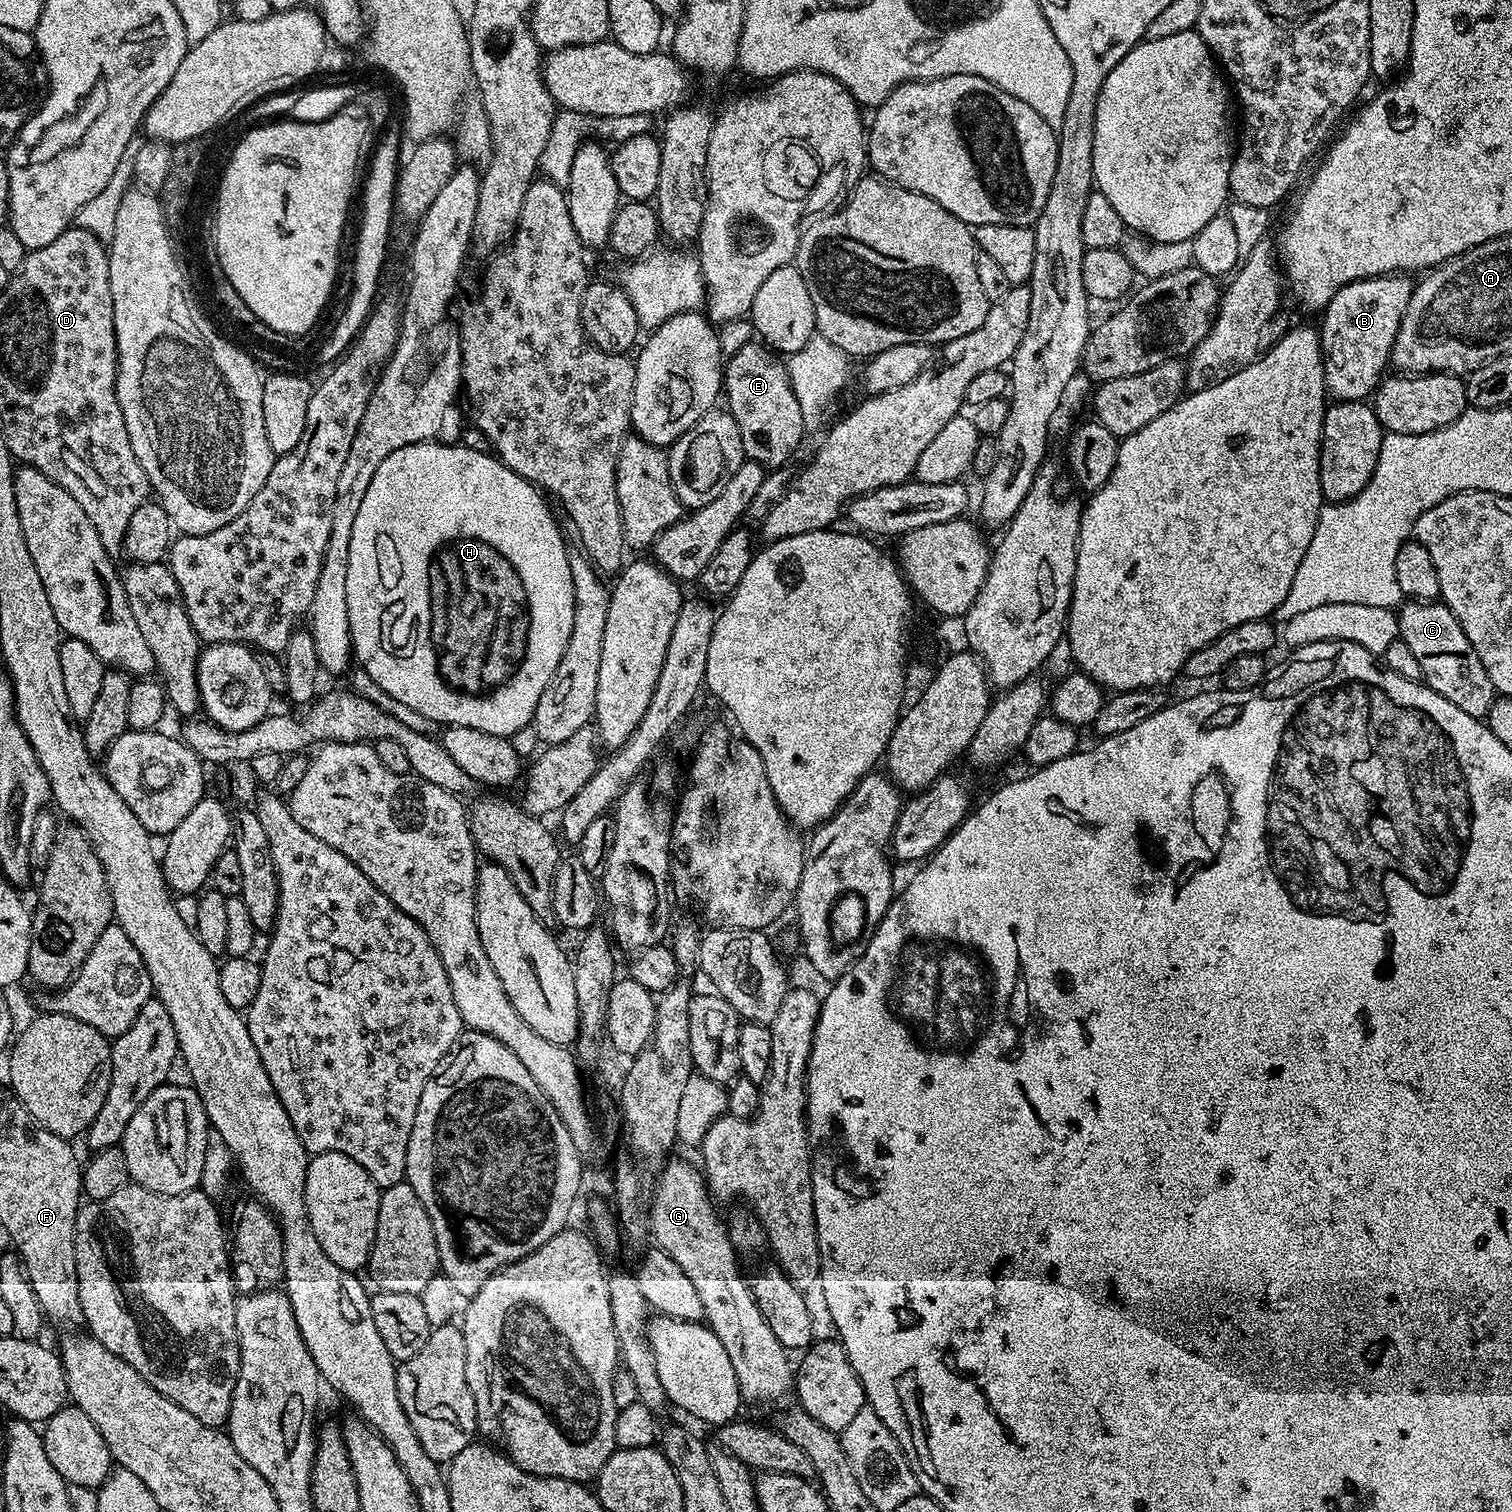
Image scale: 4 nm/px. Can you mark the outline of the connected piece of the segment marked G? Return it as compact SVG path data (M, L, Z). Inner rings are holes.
M669 1159L659 1169L654 1180L654 1199L648 1210L648 1227L651 1239L656 1239L655 1247L665 1252L674 1262L678 1262L682 1274L690 1278L698 1299L702 1302L703 1319L709 1330L722 1342L730 1363L734 1366L734 1378L738 1378L740 1398L745 1405L748 1404L776 1404L784 1395L791 1393L794 1388L794 1364L788 1361L789 1349L774 1338L774 1330L770 1330L770 1322L762 1314L756 1301L756 1292L748 1289L740 1268L736 1265L738 1253L733 1248L728 1229L722 1216L716 1213L717 1205L714 1203L712 1193L708 1191L703 1171L684 1160Z

